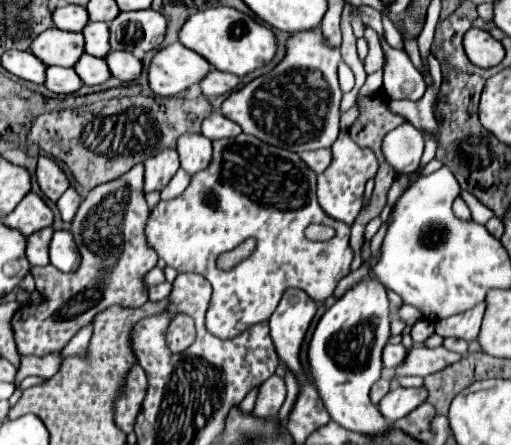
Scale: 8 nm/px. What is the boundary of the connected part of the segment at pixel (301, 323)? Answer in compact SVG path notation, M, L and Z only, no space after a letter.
M288 288L270 316L270 336L276 344L276 352L280 360L304 382L300 374L300 360L298 350L304 340L304 334L316 314L318 304L302 290Z

